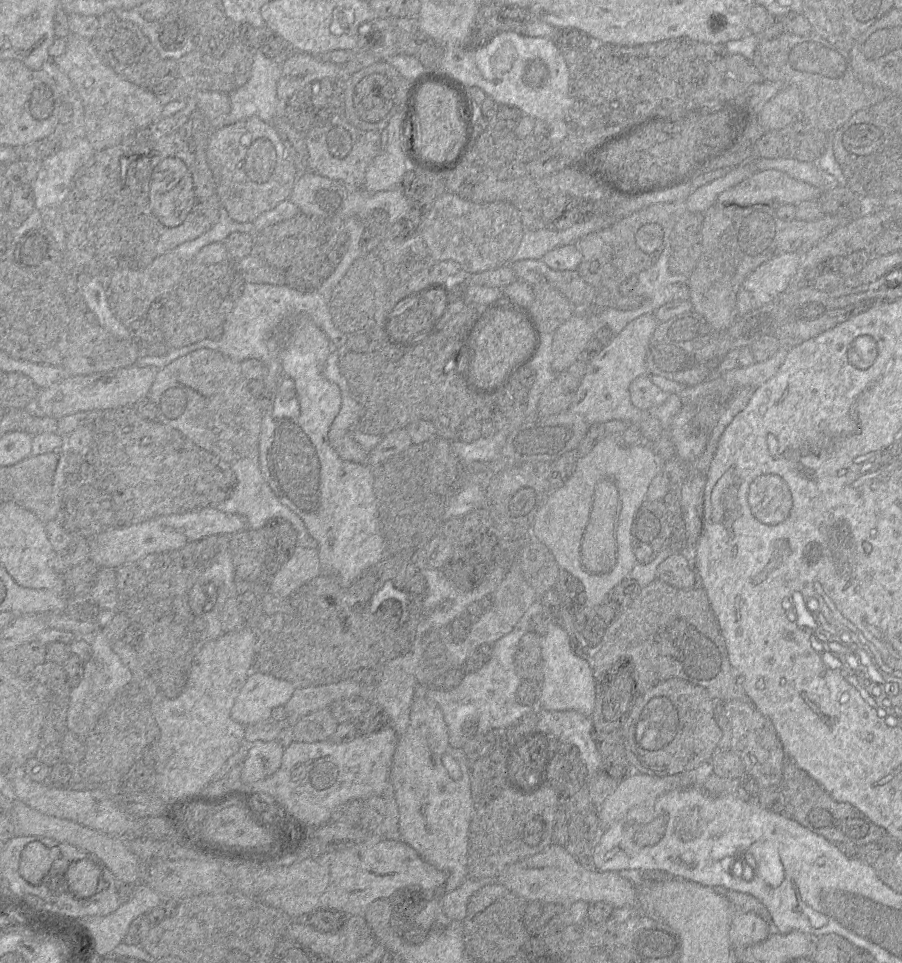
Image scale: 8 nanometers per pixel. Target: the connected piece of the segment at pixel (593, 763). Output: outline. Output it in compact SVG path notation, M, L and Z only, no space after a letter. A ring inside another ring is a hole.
M538 708L538 727L546 732L549 739L575 746L579 759L589 773L589 779L600 772L602 758L593 740L591 717L579 712L550 711Z

